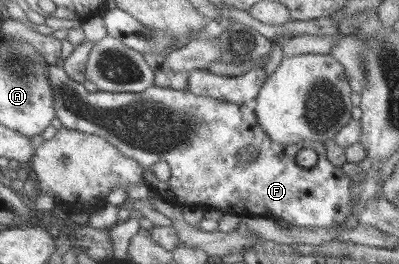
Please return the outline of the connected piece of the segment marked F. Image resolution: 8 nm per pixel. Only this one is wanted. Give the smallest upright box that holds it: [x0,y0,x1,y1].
[47,64,352,228]

